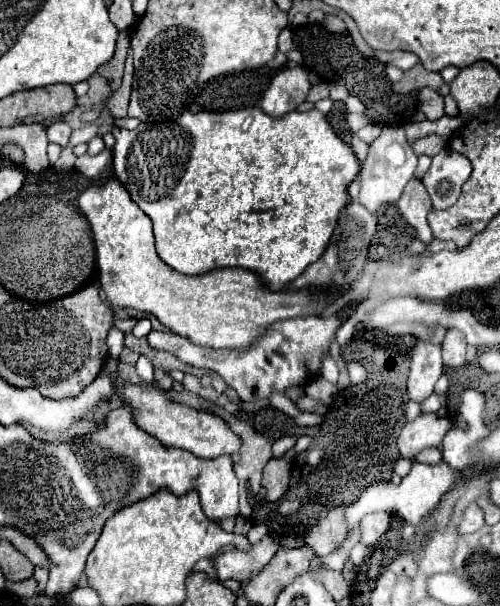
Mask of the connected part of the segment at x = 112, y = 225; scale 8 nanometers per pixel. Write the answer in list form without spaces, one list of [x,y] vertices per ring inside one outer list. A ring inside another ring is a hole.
[[[115,177],[101,187],[93,185],[85,189],[79,197],[79,207],[93,229],[99,281],[111,305],[151,313],[167,329],[189,337],[195,345],[213,349],[247,347],[275,321],[297,315],[319,315],[335,297],[353,289],[353,285],[349,285],[333,297],[321,291],[309,293],[305,289],[275,293],[263,287],[255,273],[237,267],[213,269],[199,277],[175,273],[175,269],[159,261],[151,219],[131,201],[131,197],[127,197],[127,189],[123,189]]]

